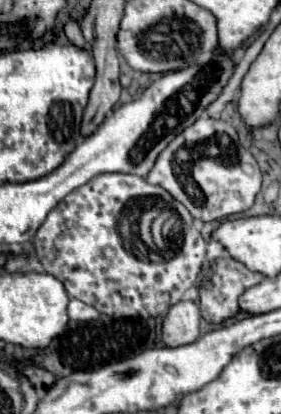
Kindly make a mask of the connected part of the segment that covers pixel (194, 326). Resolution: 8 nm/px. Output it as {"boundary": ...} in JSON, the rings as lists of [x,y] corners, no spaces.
{"boundary":[[[179,301],[173,305],[163,321],[163,341],[167,347],[175,349],[189,345],[199,337],[199,307],[193,301]]]}

